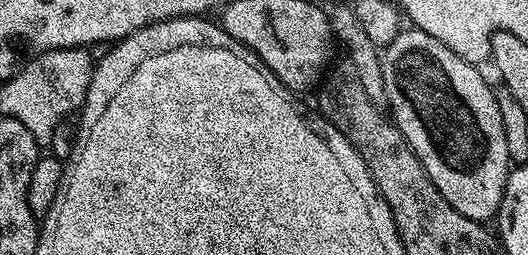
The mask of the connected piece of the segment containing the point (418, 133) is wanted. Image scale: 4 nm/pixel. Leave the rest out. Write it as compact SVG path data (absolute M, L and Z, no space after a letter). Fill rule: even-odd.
M413 26L399 32L391 44L385 45L381 58L389 115L416 158L420 158L422 169L432 178L438 193L460 210L464 218L493 221L504 198L504 186L512 167L495 89L490 88L475 65L464 62L460 54L452 54L452 50L448 50L444 42L436 42L432 34Z

